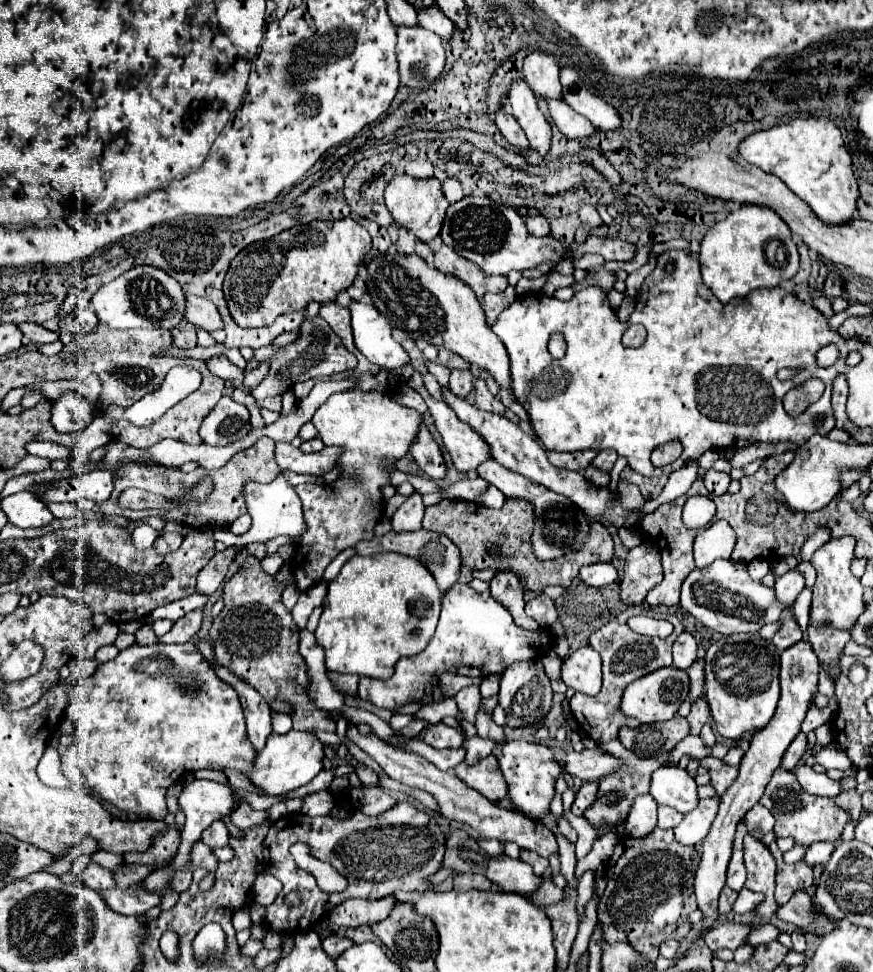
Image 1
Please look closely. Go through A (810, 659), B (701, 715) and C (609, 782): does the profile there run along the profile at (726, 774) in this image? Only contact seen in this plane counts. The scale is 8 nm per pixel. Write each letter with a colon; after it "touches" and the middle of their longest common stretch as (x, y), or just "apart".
A: touches (732, 782)
B: apart
C: touches (712, 757)

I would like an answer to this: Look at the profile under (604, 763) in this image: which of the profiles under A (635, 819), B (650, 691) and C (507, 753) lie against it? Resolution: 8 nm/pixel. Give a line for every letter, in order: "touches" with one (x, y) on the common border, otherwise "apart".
A: apart
B: apart
C: touches (560, 766)

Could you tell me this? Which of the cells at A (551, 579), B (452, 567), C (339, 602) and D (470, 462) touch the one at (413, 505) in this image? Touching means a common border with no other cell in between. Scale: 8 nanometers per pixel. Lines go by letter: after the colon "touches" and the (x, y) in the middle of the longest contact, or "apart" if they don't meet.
A: touches (423, 516)
B: touches (406, 530)
C: apart
D: apart

